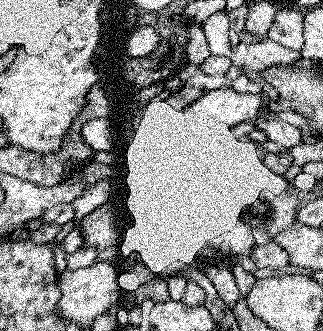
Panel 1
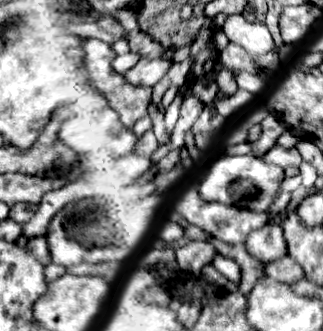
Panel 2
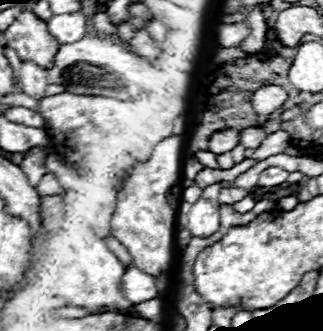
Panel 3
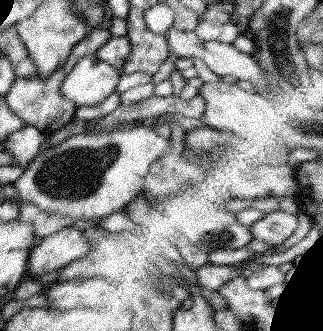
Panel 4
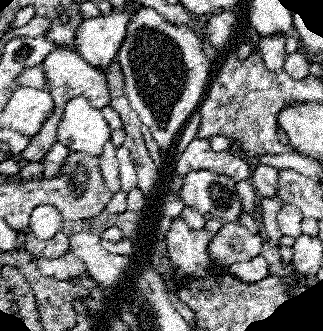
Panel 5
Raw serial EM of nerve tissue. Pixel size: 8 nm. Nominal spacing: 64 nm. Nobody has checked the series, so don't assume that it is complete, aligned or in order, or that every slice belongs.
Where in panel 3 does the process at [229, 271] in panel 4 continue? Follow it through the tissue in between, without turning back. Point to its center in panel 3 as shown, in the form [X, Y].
[31, 77]

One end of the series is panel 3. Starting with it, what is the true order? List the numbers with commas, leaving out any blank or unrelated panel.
3, 1, 2, 4, 5

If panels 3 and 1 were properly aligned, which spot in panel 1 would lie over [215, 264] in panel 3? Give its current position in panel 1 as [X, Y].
[50, 133]

